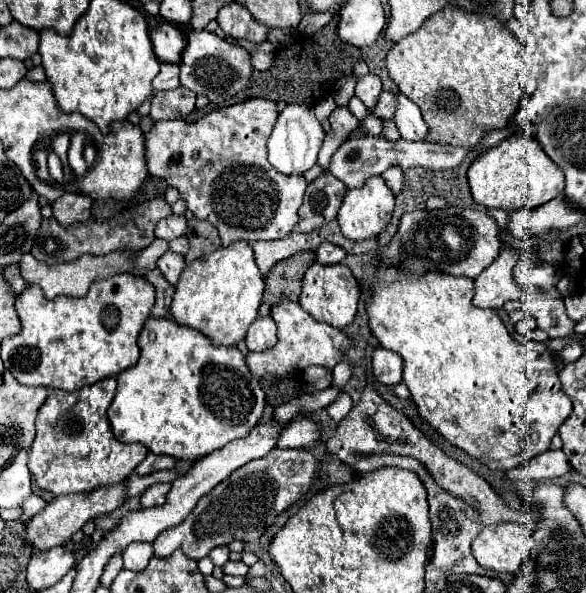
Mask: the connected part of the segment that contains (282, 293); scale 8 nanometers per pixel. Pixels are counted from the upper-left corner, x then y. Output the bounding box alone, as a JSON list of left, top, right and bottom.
[264,251,316,307]

